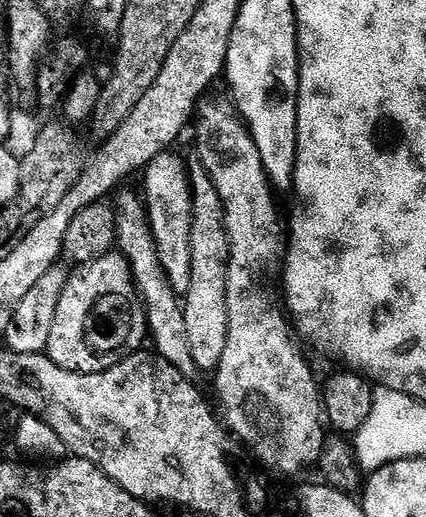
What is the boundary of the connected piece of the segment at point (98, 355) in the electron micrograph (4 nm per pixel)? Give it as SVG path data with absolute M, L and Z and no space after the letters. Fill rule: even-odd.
M63 290L57 303L55 318L49 328L48 344L45 349L47 357L63 371L81 375L108 370L126 357L125 346L131 330L122 325L127 320L127 314L121 308L113 308L115 304L123 301L120 295L78 295L67 294L67 291ZM101 325L105 325L104 331L99 331Z

